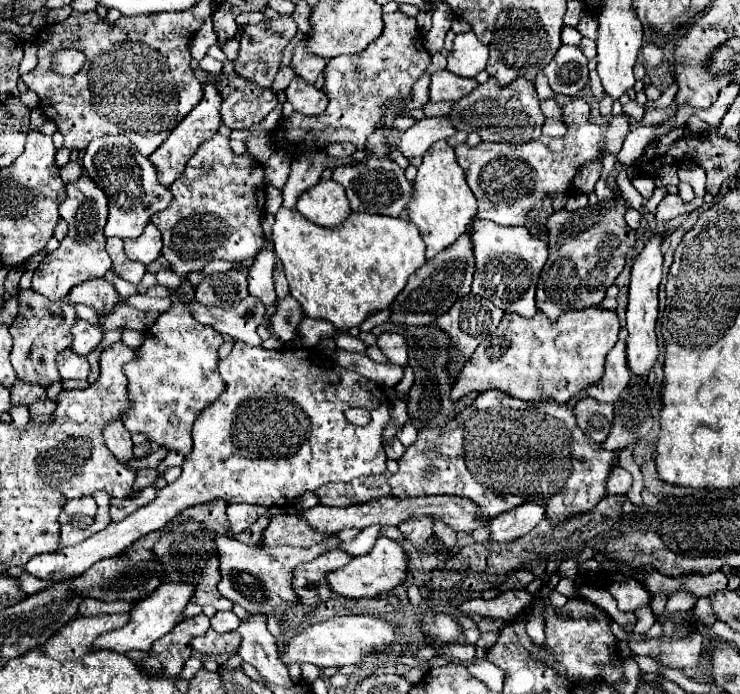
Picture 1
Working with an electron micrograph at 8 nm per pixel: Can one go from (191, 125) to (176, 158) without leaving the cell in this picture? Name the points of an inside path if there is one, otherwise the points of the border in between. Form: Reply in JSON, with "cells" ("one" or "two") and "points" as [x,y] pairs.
{"cells":"one","points":[[177,142]]}

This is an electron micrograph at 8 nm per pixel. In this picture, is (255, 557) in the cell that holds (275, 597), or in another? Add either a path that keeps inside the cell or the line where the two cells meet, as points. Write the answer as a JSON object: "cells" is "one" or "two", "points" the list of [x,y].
{"cells":"one","points":[[266,577]]}

